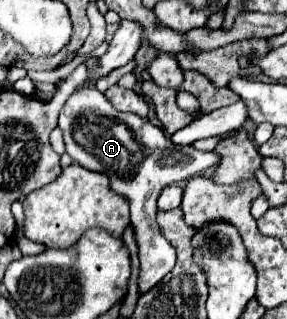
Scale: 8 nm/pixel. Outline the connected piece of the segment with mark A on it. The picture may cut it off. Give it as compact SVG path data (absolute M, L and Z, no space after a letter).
M96 88L76 90L60 110L58 126L64 132L66 152L72 156L72 160L88 170L108 174L112 190L130 200L130 216L140 256L138 290L148 292L174 268L176 262L176 252L160 234L156 224L158 194L164 186L212 168L218 162L218 156L212 152L208 154L194 150L192 146L176 146L158 126L150 124L138 114L120 114Z

